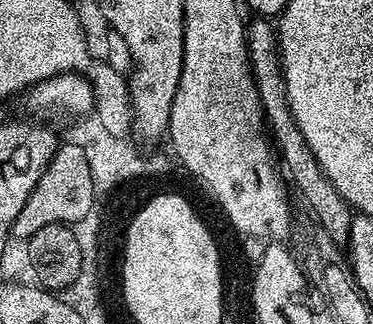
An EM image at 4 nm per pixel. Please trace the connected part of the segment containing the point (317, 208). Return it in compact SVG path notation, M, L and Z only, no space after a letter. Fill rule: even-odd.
M259 17L256 20L255 24L247 27L247 54L251 60L251 73L255 77L255 87L259 90L259 101L263 105L263 114L269 124L269 131L273 139L273 134L275 134L274 142L277 144L278 154L285 164L286 174L289 179L289 174L291 174L290 182L293 187L293 182L295 182L300 197L307 202L308 209L315 214L315 219L319 222L318 230L329 236L337 245L346 244L351 238L352 209L343 200L341 193L337 193L333 181L329 181L329 177L313 157L305 137L301 137L301 129L297 129L297 121L293 117L287 100L287 90L283 80L283 60L279 58L276 28L272 24L270 27L267 24L270 22L266 18ZM285 162L287 162L287 167Z

